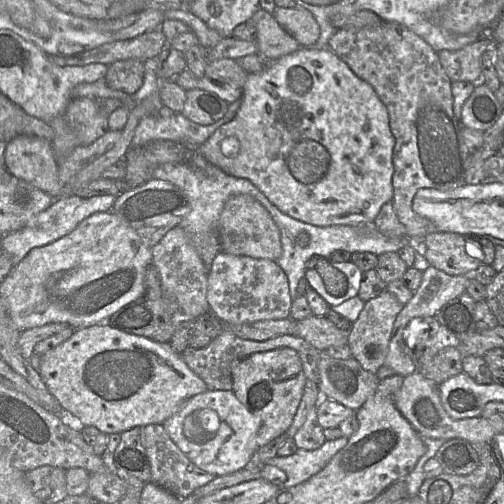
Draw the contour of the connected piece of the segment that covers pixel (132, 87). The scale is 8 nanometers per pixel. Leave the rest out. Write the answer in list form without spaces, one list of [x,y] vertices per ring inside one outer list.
[[[137,59],[116,61],[108,65],[105,82],[111,89],[134,95],[143,85],[145,64]]]

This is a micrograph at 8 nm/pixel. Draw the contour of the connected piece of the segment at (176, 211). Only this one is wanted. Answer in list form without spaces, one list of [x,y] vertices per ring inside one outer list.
[[[158,179],[130,188],[118,195],[111,211],[121,217],[149,248],[155,246],[171,229],[190,213],[191,206],[184,193],[175,185]]]

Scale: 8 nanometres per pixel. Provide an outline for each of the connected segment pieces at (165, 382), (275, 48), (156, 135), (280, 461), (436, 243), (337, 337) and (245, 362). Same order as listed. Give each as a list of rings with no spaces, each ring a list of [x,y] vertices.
[[[104,323],[75,330],[68,340],[38,358],[38,372],[47,389],[61,405],[63,412],[71,422],[79,426],[94,426],[105,434],[121,434],[136,426],[143,427],[148,424],[163,424],[164,421],[177,412],[184,401],[208,390],[206,383],[188,367],[182,354],[174,351],[169,343],[159,343],[143,336],[128,334],[111,328]]]
[[[258,9],[251,22],[256,28],[257,54],[266,61],[275,61],[301,47],[296,39],[279,25],[272,13]]]
[[[242,97],[230,103],[226,114],[211,125],[200,125],[175,113],[170,118],[160,115],[144,117],[135,129],[130,148],[139,147],[155,140],[168,140],[191,147],[202,145],[219,127],[234,119]]]
[[[341,436],[335,440],[325,441],[316,450],[298,449],[295,454],[271,458],[267,464],[276,466],[287,474],[283,488],[299,485],[320,472],[332,457],[347,444],[348,438]]]
[[[433,232],[424,237],[422,246],[429,266],[452,276],[471,276],[484,259],[479,237]]]
[[[311,315],[296,321],[295,336],[304,339],[321,352],[330,347],[341,347],[348,344],[348,332],[338,329],[325,316]]]
[[[288,347],[254,353],[234,361],[231,372],[235,396],[262,421],[257,446],[264,446],[285,433],[291,426],[307,381],[298,353]]]

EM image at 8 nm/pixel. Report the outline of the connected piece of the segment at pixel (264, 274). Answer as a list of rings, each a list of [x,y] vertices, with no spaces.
[[[219,252],[208,273],[206,296],[210,312],[224,325],[235,326],[290,317],[292,299],[287,276],[275,261],[269,259]]]

